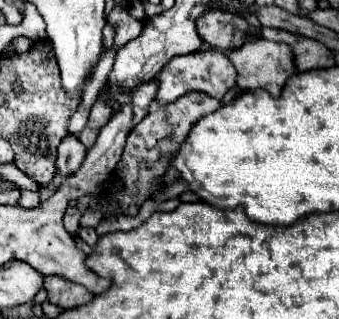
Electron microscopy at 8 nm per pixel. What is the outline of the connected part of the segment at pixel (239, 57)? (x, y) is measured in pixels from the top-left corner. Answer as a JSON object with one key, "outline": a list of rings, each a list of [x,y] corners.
{"outline":[[[258,39],[254,43],[244,43],[240,49],[234,49],[228,53],[230,63],[234,65],[236,73],[238,73],[238,87],[248,91],[248,89],[264,89],[268,91],[272,97],[280,97],[280,91],[284,87],[284,83],[288,81],[290,75],[296,73],[294,67],[294,55],[290,51],[288,45],[284,43],[276,43],[276,41],[268,41],[268,39]]]}

